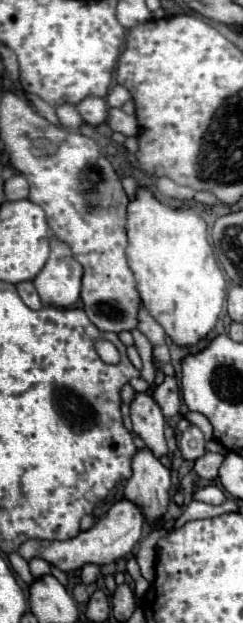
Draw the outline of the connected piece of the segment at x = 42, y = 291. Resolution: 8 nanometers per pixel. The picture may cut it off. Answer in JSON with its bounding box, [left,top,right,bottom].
[33,235,83,307]

